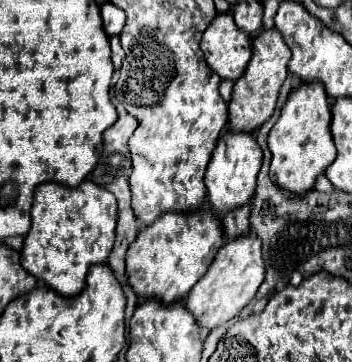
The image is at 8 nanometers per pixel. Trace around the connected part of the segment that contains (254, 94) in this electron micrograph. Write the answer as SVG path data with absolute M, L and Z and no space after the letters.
M276 28L262 30L252 40L252 58L250 58L244 74L238 78L238 82L234 82L232 100L228 104L230 130L254 132L272 116L272 112L276 108L280 86L288 74L288 60L290 60L290 48L286 46L286 42L282 40L282 34Z

